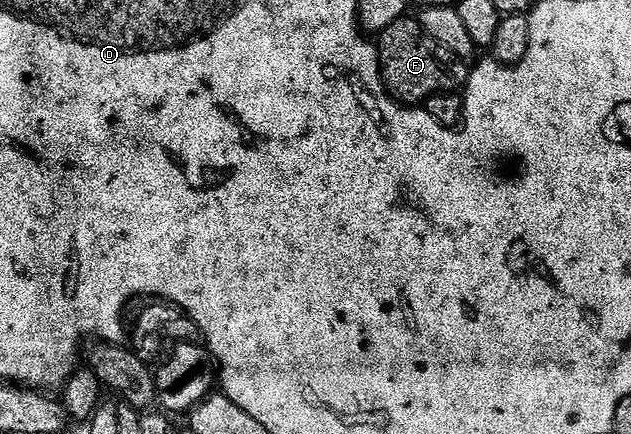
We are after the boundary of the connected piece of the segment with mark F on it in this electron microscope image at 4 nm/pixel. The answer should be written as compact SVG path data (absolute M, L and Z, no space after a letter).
M413 17L396 20L396 24L382 31L376 45L386 92L403 106L414 108L419 104L425 104L435 94L449 91L454 81L464 84L470 78L467 63L452 56L448 48L440 48L440 44L436 44L436 40L432 40L432 36L428 36L422 25Z

